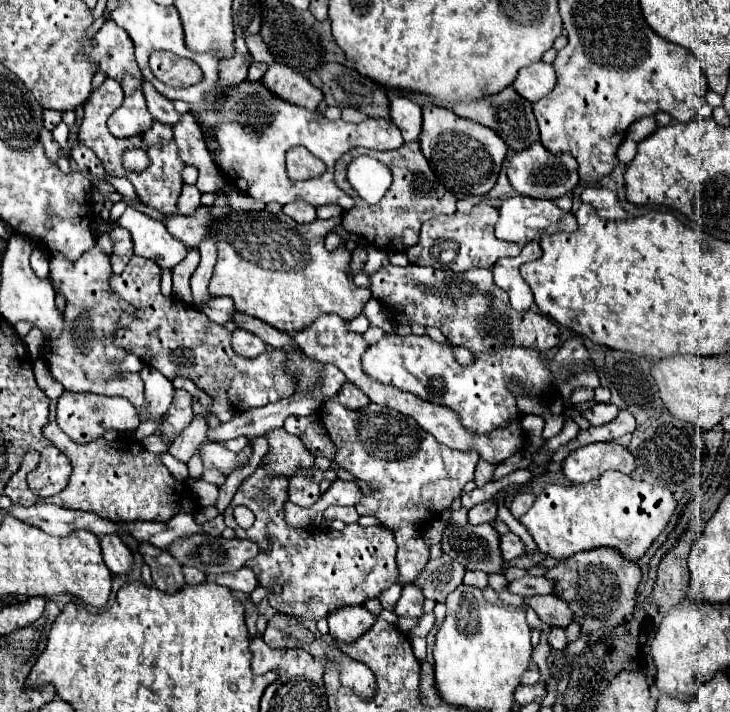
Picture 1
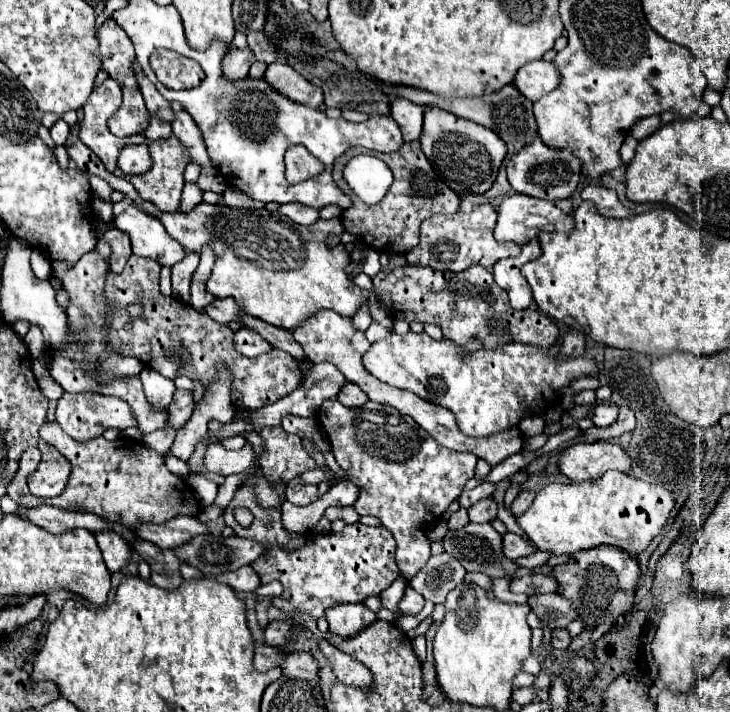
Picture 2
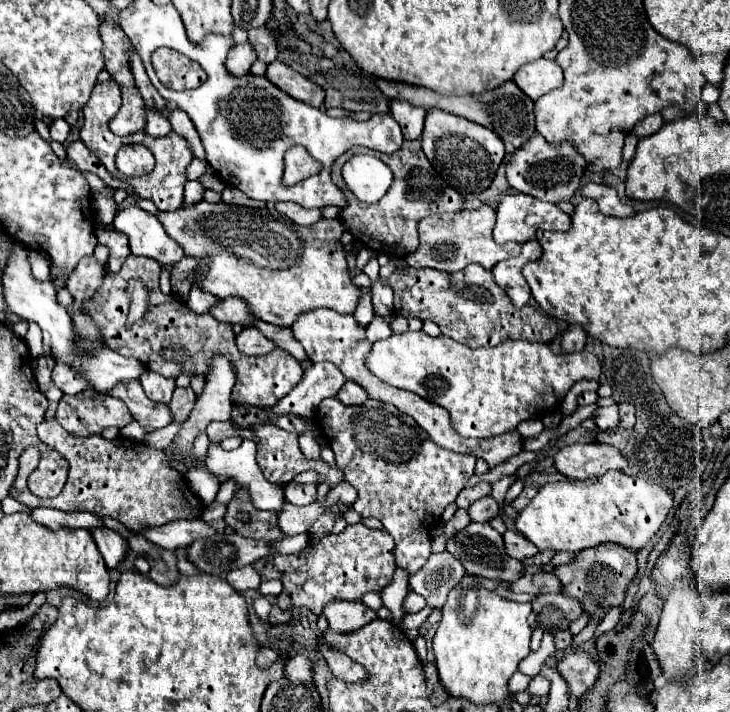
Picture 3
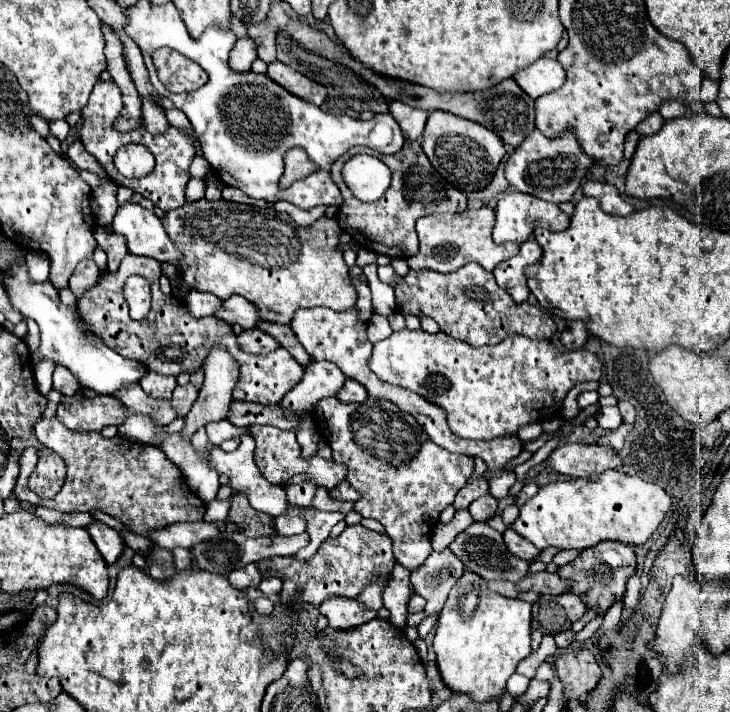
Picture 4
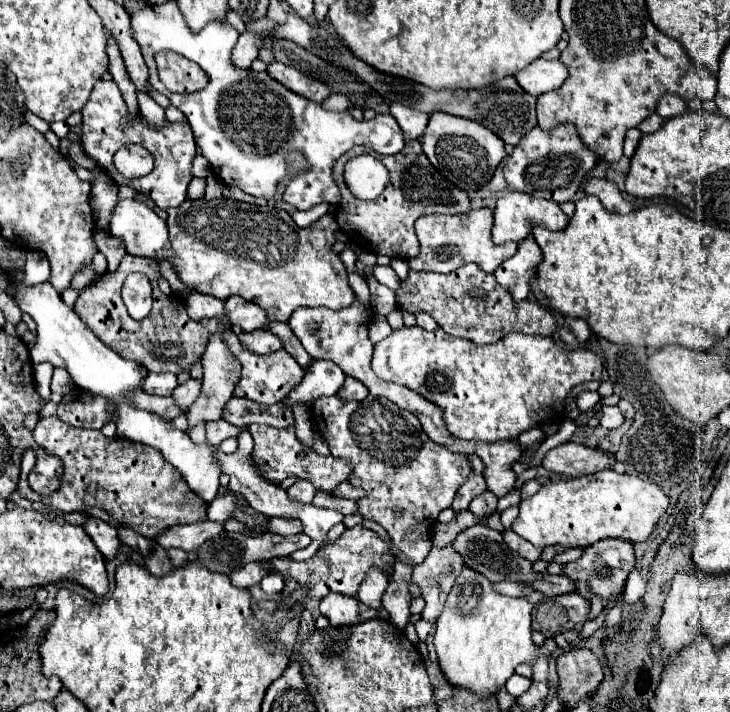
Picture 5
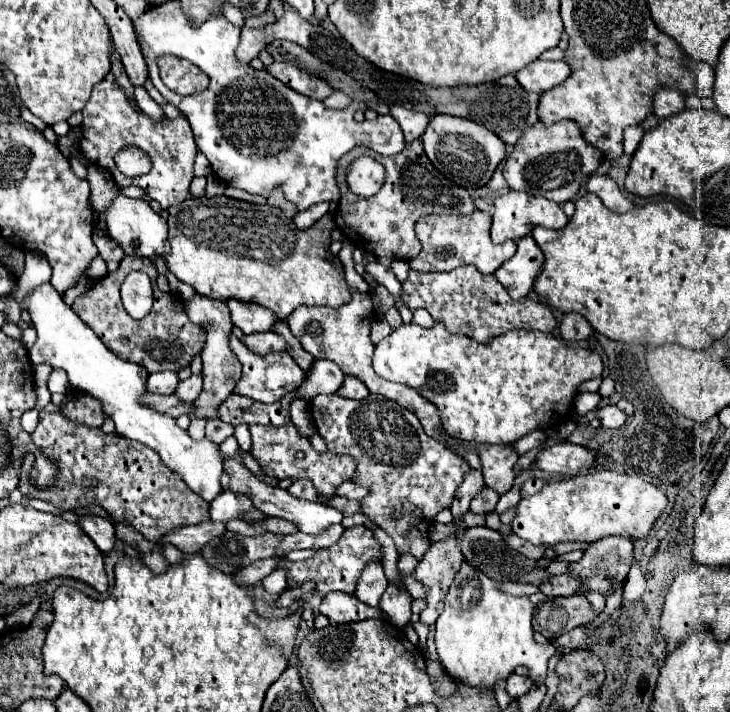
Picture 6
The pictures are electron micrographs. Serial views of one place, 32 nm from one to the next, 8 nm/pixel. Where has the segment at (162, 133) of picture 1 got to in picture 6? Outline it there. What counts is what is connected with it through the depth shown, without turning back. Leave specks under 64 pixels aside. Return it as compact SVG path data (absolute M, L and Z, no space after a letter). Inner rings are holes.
M136 86L136 88L134 88L134 98L136 98L138 108L144 110L144 112L148 112L148 116L152 116L154 120L158 120L160 116L164 116L162 108L160 108L152 98L150 98L150 94L146 92L144 86Z

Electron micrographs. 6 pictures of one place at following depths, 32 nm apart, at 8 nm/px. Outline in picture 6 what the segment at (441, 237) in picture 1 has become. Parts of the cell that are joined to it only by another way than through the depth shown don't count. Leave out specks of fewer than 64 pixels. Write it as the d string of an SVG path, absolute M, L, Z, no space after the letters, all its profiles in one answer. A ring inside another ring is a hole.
M472 212L468 216L424 216L416 224L416 234L422 242L422 252L410 260L410 268L418 272L448 272L462 264L474 264L484 274L494 274L514 252L516 242L494 244L490 240L492 218L486 212Z

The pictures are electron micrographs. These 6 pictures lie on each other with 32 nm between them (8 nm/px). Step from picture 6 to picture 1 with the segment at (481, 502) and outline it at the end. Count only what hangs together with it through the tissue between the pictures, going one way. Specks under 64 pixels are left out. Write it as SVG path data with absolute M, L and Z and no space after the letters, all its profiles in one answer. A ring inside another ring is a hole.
M492 500L476 504L468 510L470 524L484 524L484 522L494 522L494 520L496 520L496 504Z

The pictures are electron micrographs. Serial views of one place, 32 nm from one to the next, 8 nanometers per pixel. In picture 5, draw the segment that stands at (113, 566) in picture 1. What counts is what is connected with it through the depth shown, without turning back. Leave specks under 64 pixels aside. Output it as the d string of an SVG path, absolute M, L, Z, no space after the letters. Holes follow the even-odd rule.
M88 516L86 522L82 524L82 528L86 530L86 534L94 540L96 548L104 554L104 558L112 558L118 552L118 536L116 536L116 528L110 526L108 522L100 520L100 518L92 518Z

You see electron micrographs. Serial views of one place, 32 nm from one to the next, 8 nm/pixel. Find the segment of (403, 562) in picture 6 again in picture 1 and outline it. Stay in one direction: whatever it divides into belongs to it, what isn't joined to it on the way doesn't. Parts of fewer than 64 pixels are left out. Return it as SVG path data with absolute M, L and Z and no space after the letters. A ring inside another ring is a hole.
M394 582L388 590L384 590L380 596L378 596L378 600L382 602L382 606L386 608L386 610L394 610L394 606L396 606L396 602L398 602L398 596L402 594L402 584L400 582Z

